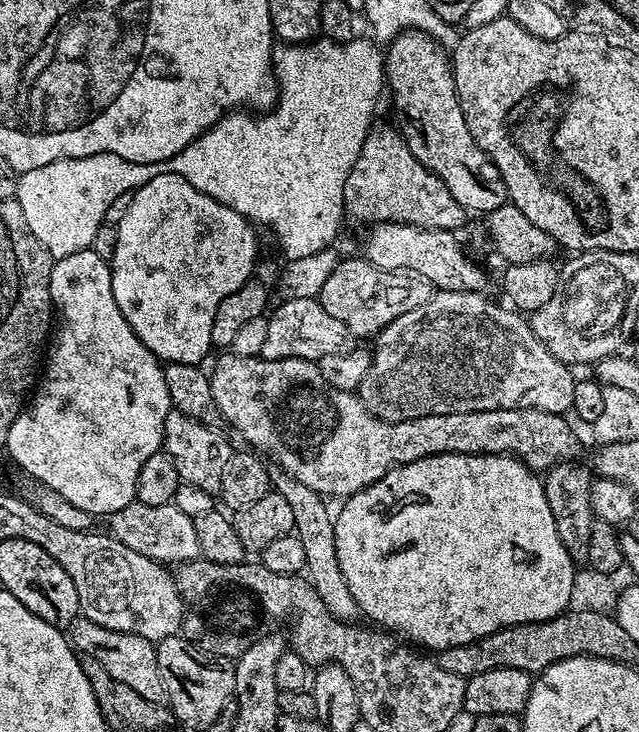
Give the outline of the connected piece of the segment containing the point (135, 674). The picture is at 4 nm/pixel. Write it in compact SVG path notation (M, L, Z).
M83 618L77 619L70 629L70 643L77 653L98 658L100 665L118 678L118 682L126 682L137 694L142 694L146 702L167 705L168 687L164 684L162 670L158 666L156 644L151 640L135 636L129 632L106 630L94 622Z

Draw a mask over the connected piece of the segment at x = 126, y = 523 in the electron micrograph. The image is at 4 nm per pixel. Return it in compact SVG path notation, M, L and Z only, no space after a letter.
M134 502L130 506L122 506L110 518L111 535L122 542L122 546L130 546L138 554L146 554L146 558L157 560L165 566L183 566L200 556L198 546L198 530L194 530L193 517L182 514L176 504L166 506L146 506Z

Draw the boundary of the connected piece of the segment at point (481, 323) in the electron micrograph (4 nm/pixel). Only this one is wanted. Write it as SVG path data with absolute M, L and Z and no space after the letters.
M437 291L422 306L394 318L375 337L372 362L358 389L361 402L386 422L406 422L430 414L462 414L486 410L533 408L564 414L574 402L576 380L573 369L563 364L532 333L532 325L521 313L499 308L479 292Z

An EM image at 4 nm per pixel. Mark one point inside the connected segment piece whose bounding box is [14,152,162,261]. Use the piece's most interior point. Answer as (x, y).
(65, 203)

